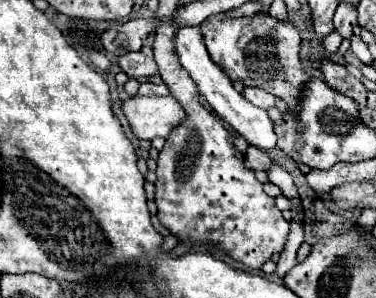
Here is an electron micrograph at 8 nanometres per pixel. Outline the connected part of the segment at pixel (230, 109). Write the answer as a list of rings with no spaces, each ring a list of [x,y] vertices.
[[[180,27],[178,29],[178,35],[176,35],[176,53],[180,57],[182,67],[192,75],[194,83],[198,85],[200,95],[204,95],[208,99],[208,103],[212,105],[212,109],[218,113],[220,119],[224,119],[238,135],[242,135],[250,145],[258,147],[260,151],[270,151],[270,149],[276,147],[276,133],[272,131],[272,119],[268,117],[268,113],[264,109],[248,103],[232,87],[232,81],[228,79],[228,75],[210,59],[200,27]]]

